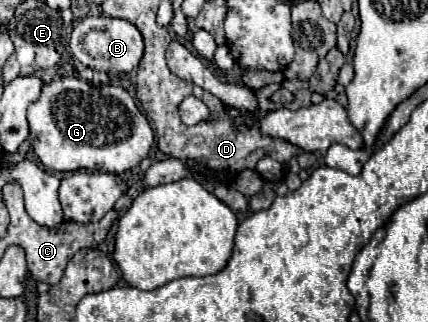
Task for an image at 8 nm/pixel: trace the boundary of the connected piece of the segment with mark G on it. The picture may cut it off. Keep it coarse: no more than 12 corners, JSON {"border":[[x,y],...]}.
{"border":[[45,84],[29,142],[55,172],[121,174],[153,130],[125,88]]}

